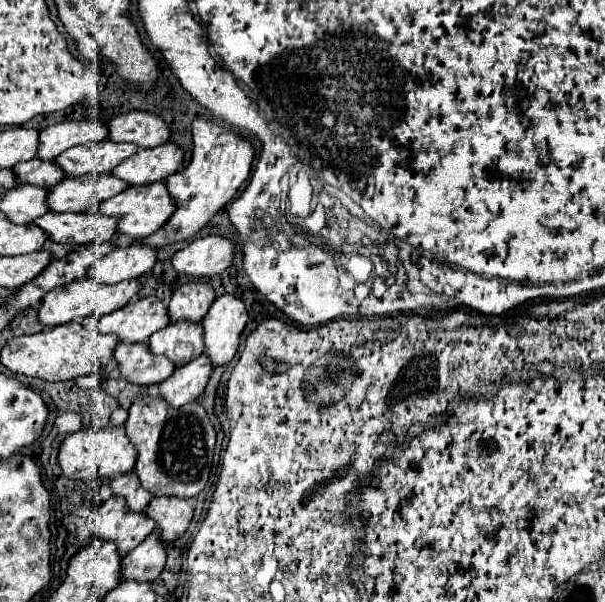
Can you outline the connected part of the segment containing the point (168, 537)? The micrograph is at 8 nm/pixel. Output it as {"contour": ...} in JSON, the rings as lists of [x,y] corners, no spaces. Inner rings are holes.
{"contour":[[[154,497],[146,507],[146,517],[154,519],[160,527],[160,541],[170,543],[182,537],[188,529],[188,523],[194,515],[194,509],[184,499],[166,499]]]}

